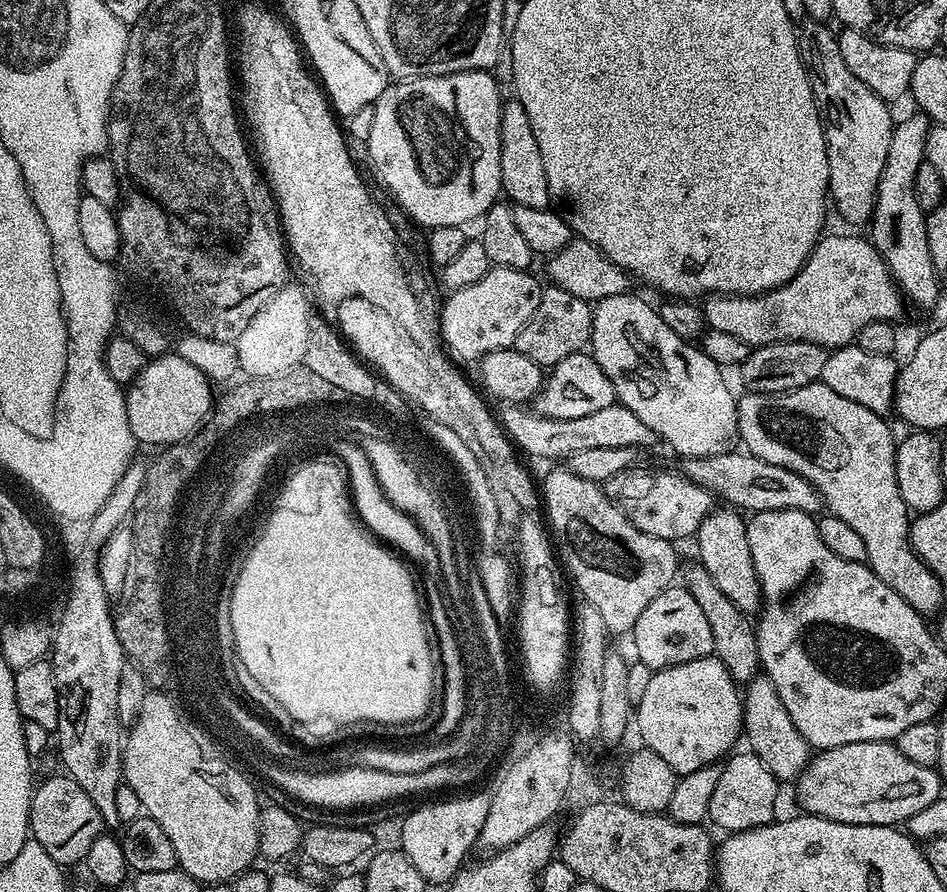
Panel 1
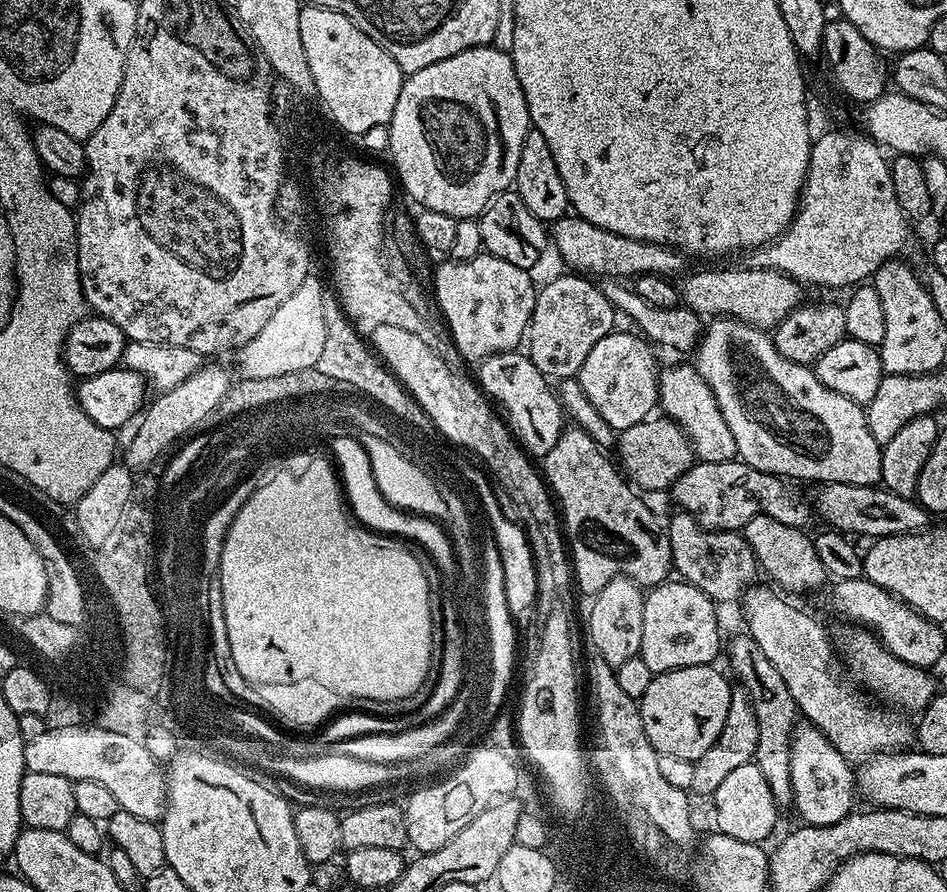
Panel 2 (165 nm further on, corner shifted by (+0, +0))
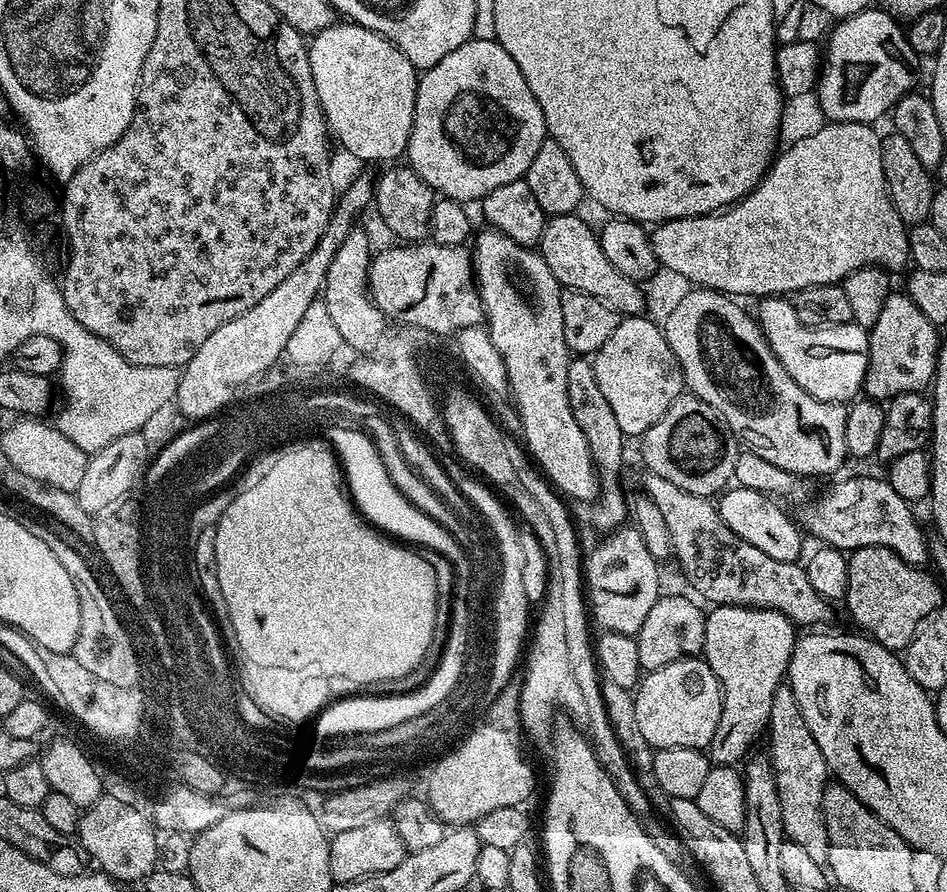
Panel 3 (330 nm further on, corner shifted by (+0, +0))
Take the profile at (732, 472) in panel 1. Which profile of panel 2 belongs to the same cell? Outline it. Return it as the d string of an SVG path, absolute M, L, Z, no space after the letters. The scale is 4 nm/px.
M824 482L819 485L820 493L814 496L814 512L825 520L829 529L867 538L900 536L904 532L922 532L929 527L930 516L915 499L907 500L889 492L883 486L867 484L838 484Z

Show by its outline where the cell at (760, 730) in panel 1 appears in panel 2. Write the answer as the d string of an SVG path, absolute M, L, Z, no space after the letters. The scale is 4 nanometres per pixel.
M800 722L792 729L790 742L792 803L804 824L830 826L842 822L857 807L858 793L853 765L813 724Z

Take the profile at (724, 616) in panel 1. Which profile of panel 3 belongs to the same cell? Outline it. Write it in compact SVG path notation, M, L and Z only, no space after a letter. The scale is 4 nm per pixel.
M781 686L774 694L774 706L770 706L766 729L767 740L766 752L771 759L772 773L776 779L785 837L805 848L814 862L827 865L828 835L822 798L830 783L830 773L826 758L822 758L822 750L818 750L818 742L814 742L810 729L806 727L806 718L802 718L802 710L798 710L798 702L794 702L794 694L787 686Z

